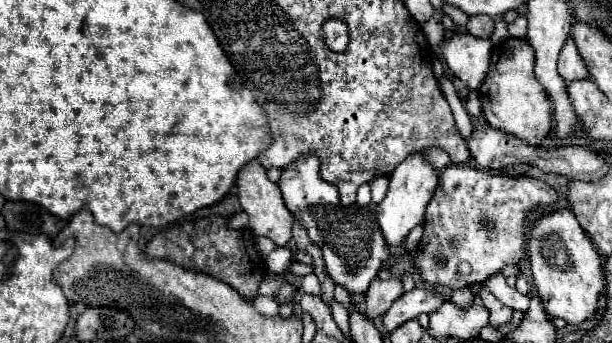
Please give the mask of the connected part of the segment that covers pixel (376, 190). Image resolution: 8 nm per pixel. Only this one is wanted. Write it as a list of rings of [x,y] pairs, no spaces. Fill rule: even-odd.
[[[377,176],[377,180],[373,180],[371,184],[371,196],[373,196],[373,204],[379,204],[389,188],[389,178],[387,176]]]

